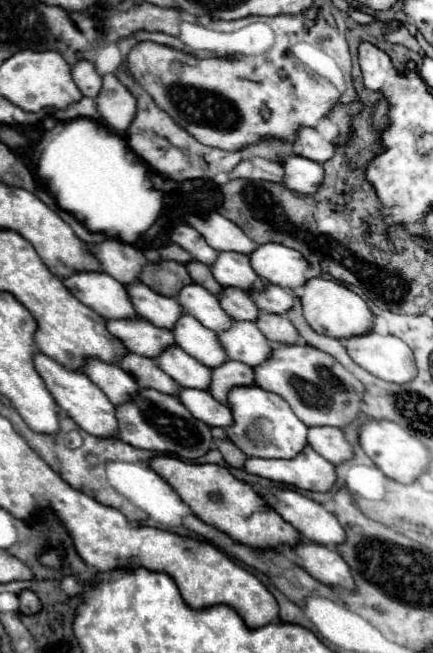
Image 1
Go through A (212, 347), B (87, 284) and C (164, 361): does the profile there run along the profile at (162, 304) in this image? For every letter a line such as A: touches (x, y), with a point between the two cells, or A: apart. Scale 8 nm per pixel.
A: touches (177, 321)
B: touches (131, 302)
C: apart

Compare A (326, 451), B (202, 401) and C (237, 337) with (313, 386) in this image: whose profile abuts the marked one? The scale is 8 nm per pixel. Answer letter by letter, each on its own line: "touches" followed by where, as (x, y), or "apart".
A: touches (327, 426)
B: apart
C: touches (267, 359)

